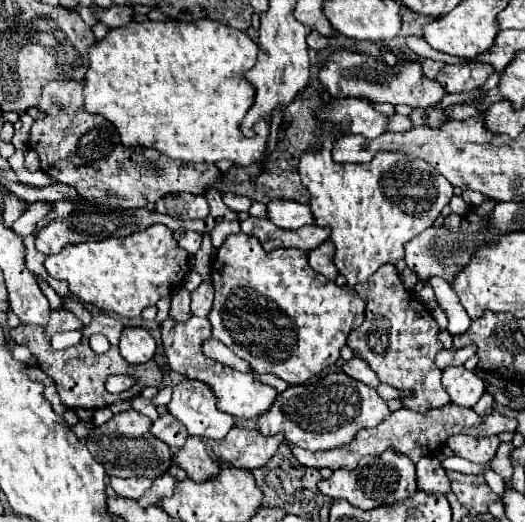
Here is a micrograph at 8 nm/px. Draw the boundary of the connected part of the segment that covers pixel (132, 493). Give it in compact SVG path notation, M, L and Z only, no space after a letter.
M110 478L110 486L116 490L116 494L130 500L138 500L152 486L152 480L150 478Z

